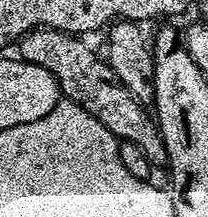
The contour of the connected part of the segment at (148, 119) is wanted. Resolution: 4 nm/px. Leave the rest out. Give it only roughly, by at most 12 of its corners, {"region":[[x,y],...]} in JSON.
{"region":[[33,29],[19,56],[56,77],[120,141],[167,166],[155,116],[107,60],[61,29]]}

